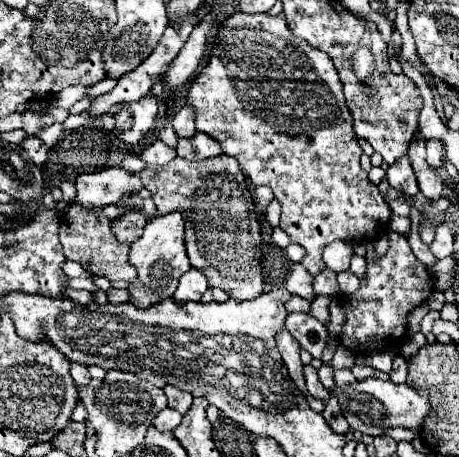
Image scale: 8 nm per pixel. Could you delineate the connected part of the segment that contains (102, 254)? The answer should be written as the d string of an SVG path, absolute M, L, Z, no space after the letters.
M75 203L65 211L65 215L61 217L61 229L59 229L59 241L63 245L63 253L67 259L77 261L85 271L89 271L91 275L99 275L99 277L107 277L109 281L133 281L137 279L135 267L129 265L127 261L127 253L129 253L129 245L119 243L115 239L115 235L111 233L111 221L103 215L101 209L91 209L89 213L81 207L77 207Z

